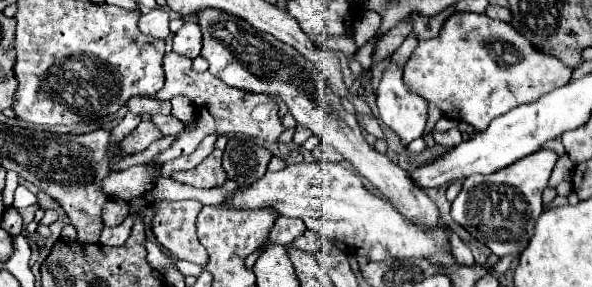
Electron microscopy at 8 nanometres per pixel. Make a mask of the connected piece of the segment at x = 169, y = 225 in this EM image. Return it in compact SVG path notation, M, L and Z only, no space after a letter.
M155 200L151 206L155 208L151 228L159 244L177 260L205 266L207 252L195 234L195 218L203 204L197 200Z

